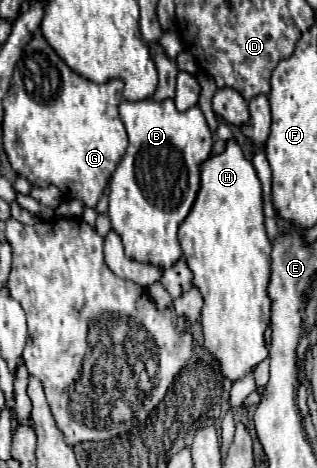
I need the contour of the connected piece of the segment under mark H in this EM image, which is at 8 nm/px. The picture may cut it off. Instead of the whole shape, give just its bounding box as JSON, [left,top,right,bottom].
[178,139,272,381]

